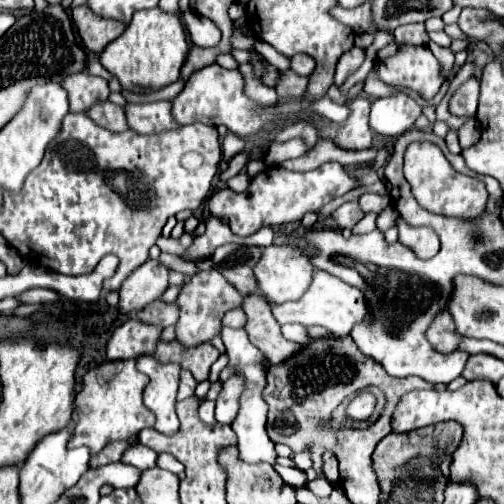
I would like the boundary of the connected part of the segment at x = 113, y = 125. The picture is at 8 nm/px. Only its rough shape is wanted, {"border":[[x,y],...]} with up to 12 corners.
{"border":[[112,102],[98,104],[88,116],[112,132],[126,132],[124,108]]}

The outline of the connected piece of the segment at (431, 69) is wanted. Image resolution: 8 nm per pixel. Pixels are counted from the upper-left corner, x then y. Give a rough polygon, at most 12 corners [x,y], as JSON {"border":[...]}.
{"border":[[404,46],[378,60],[384,84],[412,88],[424,100],[444,82],[428,46]]}

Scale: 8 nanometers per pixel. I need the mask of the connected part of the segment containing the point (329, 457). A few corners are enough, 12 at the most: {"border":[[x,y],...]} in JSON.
{"border":[[332,452],[324,454],[324,474],[338,480],[338,460]]}

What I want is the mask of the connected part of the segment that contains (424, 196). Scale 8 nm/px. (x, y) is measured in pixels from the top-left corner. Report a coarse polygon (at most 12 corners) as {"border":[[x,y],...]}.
{"border":[[412,142],[404,176],[434,214],[478,220],[480,180],[454,172],[432,142]]}

